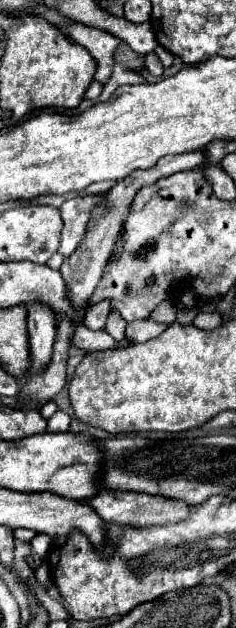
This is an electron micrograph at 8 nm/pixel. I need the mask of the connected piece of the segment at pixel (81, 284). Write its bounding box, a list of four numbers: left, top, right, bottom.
[60,149,208,309]

